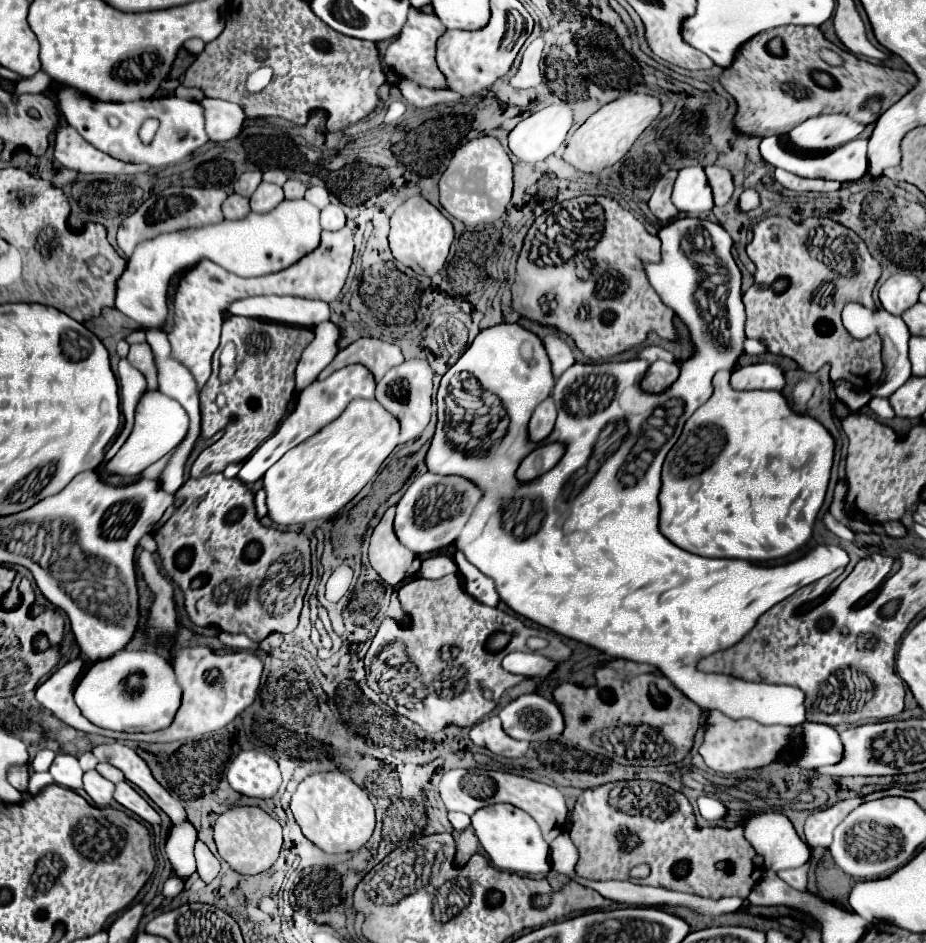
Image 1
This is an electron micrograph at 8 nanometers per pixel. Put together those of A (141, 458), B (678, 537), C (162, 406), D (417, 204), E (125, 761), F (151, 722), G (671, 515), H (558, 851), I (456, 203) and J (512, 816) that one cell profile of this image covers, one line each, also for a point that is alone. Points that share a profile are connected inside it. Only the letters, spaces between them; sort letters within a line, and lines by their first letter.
A C
B G
D
E
F
H
I
J

